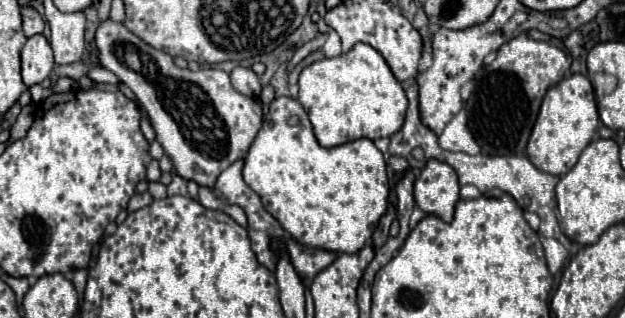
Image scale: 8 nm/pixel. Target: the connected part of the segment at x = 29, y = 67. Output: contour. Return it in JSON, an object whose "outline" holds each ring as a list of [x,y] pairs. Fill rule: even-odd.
{"outline":[[[42,34],[28,38],[28,42],[22,48],[22,82],[28,88],[44,82],[52,72],[52,66],[52,48],[46,42],[46,38]]]}

